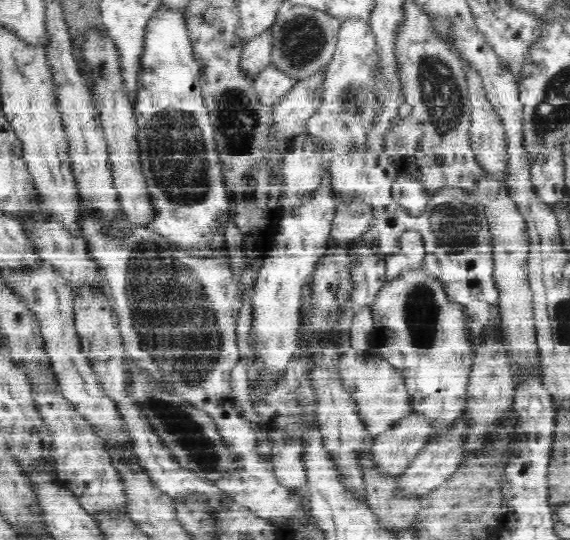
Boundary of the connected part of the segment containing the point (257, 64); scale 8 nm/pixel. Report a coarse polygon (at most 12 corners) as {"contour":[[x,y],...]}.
{"contour":[[269,32],[242,45],[238,74],[253,79],[270,66]]}

